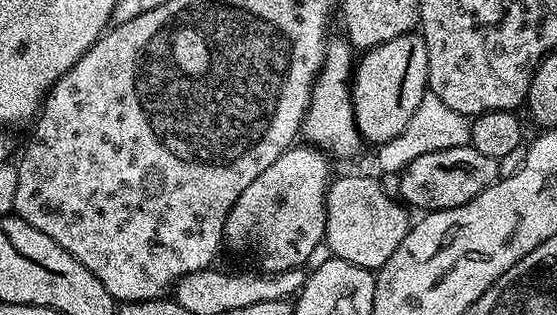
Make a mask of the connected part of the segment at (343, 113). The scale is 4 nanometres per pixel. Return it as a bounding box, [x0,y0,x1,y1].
[302,37,362,159]

